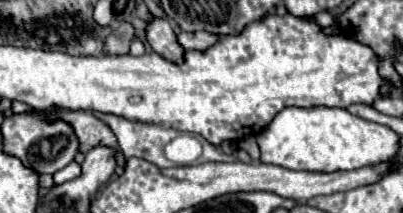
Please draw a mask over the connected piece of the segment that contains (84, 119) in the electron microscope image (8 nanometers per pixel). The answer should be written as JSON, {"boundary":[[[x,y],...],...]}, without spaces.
{"boundary":[[[53,111],[53,117],[63,117],[67,123],[73,125],[73,129],[81,141],[81,153],[87,153],[95,145],[109,145],[109,147],[117,149],[115,135],[93,113],[87,113],[87,111],[79,111],[79,113]]]}

